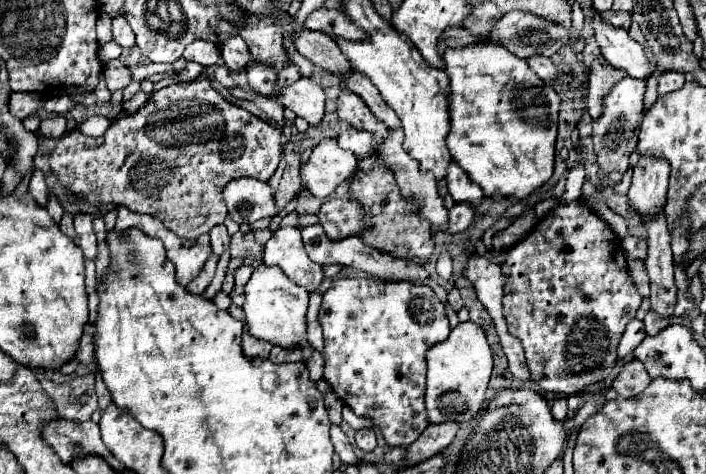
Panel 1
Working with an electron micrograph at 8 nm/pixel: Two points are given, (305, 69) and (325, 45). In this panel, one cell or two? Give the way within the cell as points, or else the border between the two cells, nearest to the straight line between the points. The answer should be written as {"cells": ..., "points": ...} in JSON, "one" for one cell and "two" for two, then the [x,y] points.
{"cells":"two","points":[[290,35],[294,47],[297,48],[298,53],[301,53],[304,57],[307,57],[313,63],[313,66]]}

